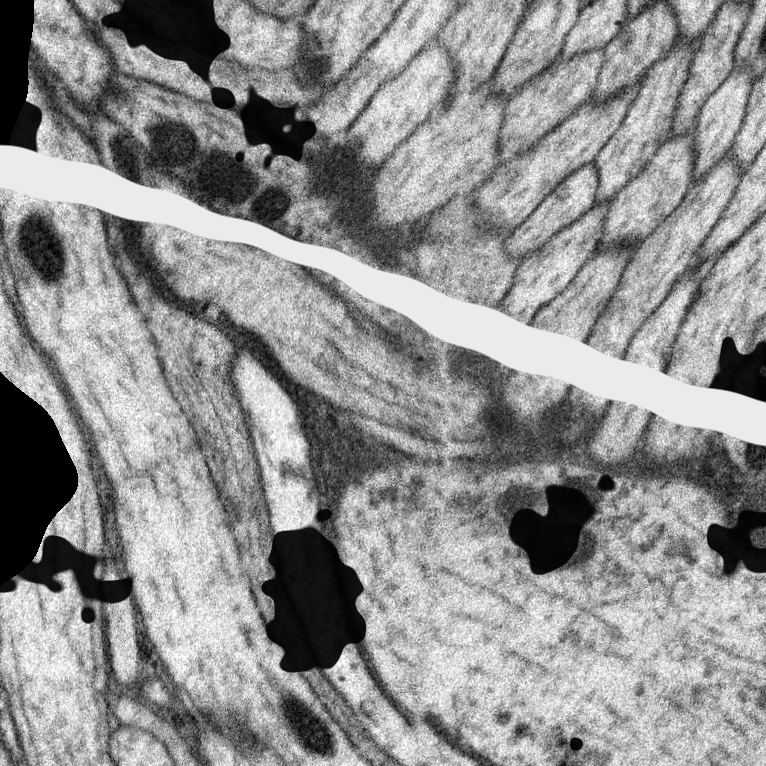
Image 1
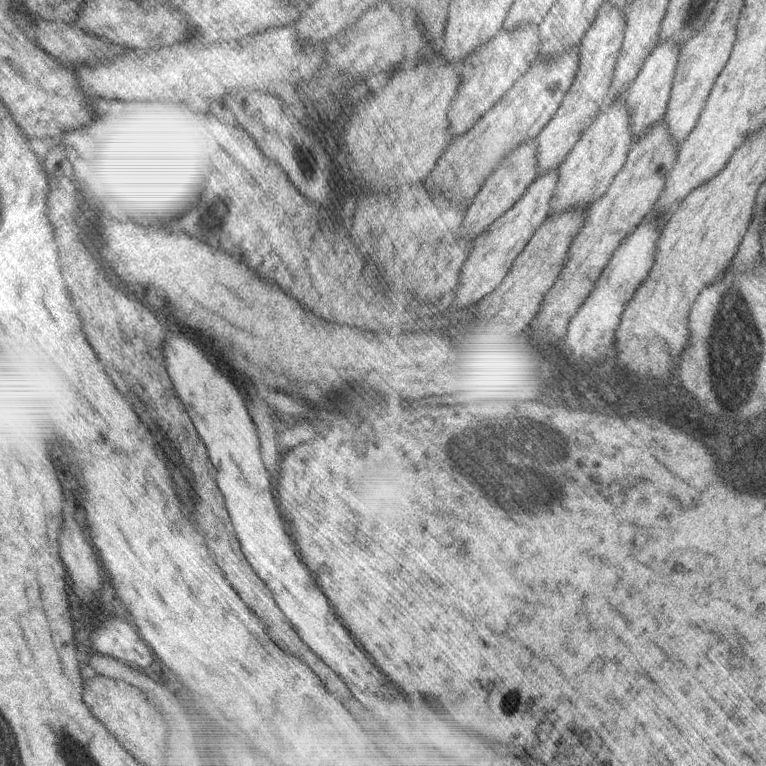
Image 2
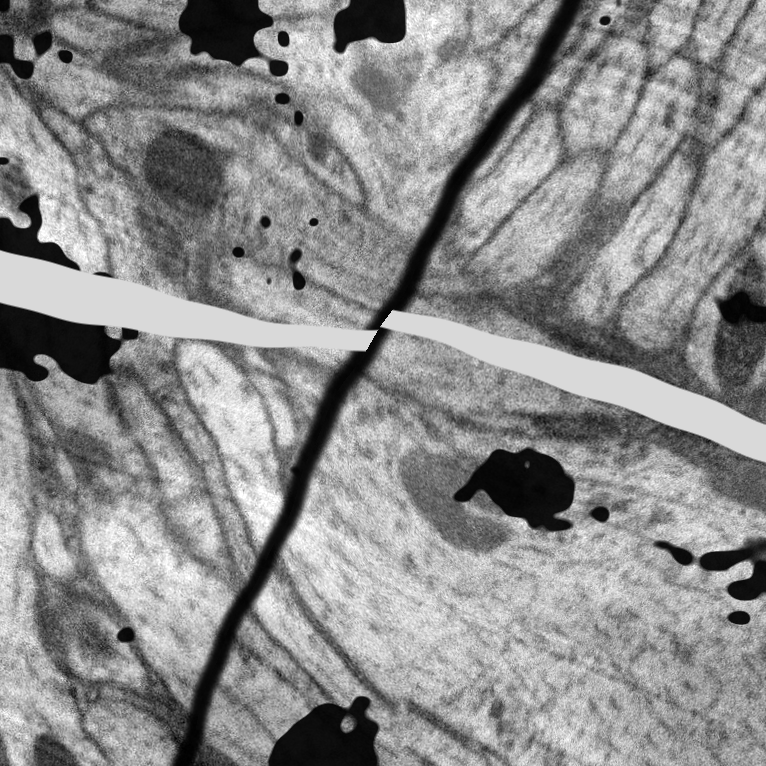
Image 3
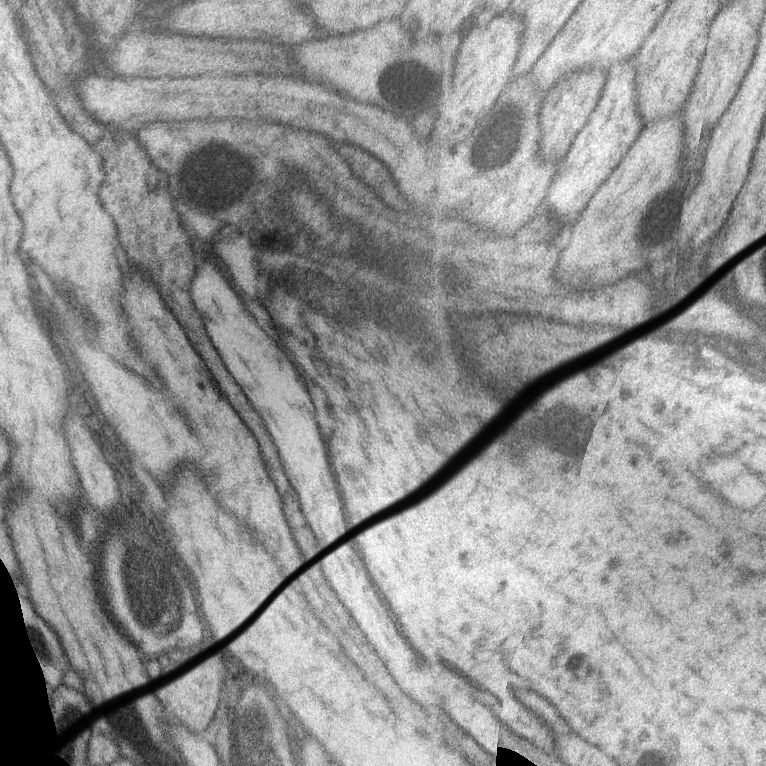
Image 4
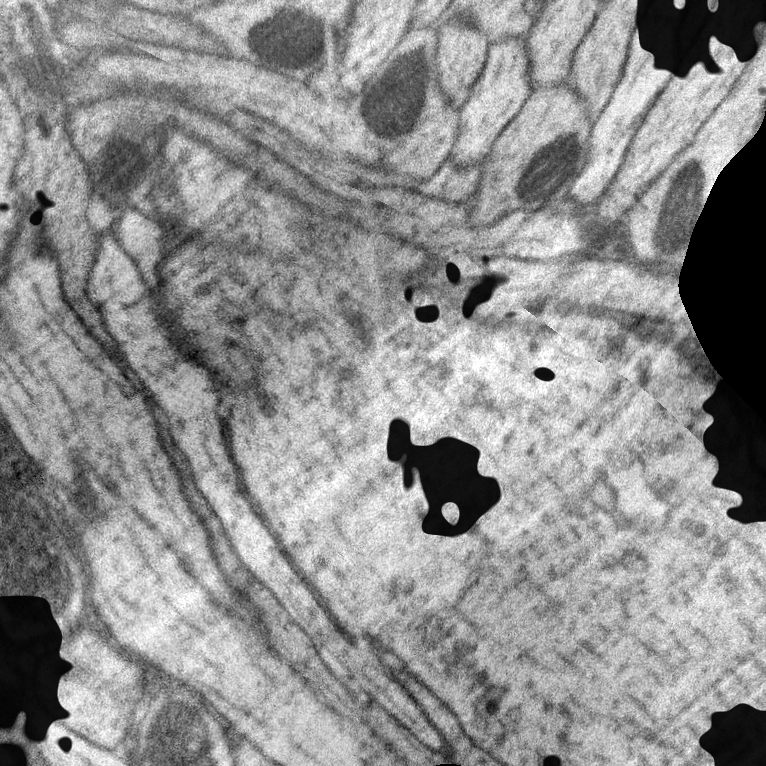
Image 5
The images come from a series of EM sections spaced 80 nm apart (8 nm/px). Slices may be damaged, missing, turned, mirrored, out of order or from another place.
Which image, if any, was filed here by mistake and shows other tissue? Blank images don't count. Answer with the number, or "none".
none

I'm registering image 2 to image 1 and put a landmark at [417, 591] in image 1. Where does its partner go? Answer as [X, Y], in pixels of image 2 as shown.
[386, 553]

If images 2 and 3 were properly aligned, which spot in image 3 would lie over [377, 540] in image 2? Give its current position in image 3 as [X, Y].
[339, 535]

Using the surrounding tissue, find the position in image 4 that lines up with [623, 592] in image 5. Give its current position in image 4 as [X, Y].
[716, 574]

